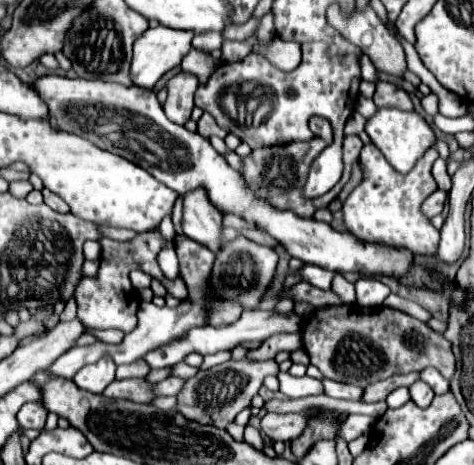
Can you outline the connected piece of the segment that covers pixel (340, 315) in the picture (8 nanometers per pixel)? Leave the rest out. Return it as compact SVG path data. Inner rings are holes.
M343 304L317 310L303 322L303 348L307 350L311 364L317 366L325 378L363 388L391 378L393 374L421 372L429 366L451 380L457 368L451 342L447 342L443 334L435 332L425 322L387 306L361 308L357 304Z

